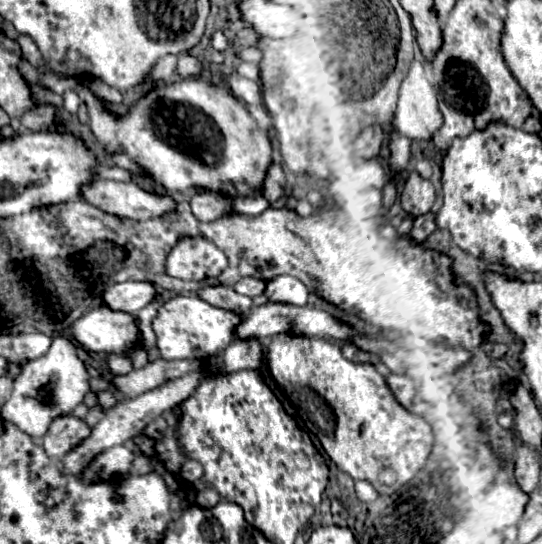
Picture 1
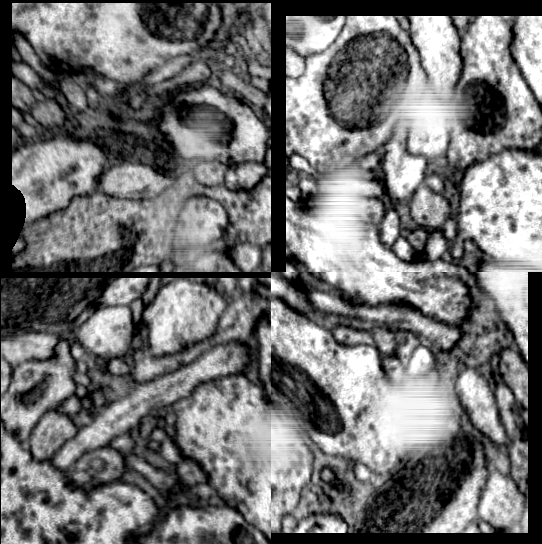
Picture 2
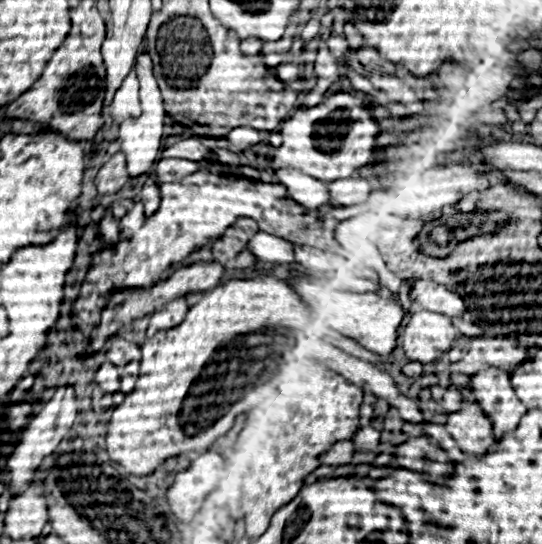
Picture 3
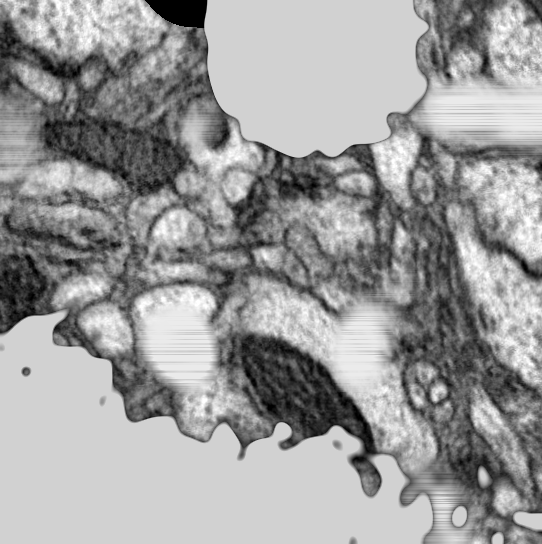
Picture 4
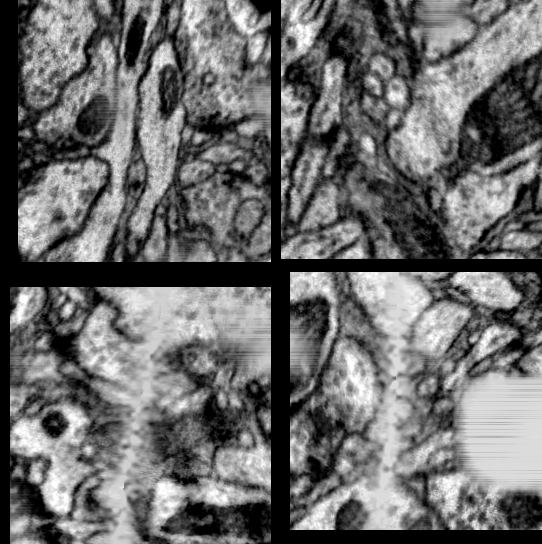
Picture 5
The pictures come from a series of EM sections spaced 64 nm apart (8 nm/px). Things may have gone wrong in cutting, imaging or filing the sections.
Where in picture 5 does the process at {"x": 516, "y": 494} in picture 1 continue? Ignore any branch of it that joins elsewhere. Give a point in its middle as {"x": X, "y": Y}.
{"x": 322, "y": 210}

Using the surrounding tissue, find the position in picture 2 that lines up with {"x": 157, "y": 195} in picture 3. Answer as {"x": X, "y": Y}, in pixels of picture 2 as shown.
{"x": 380, "y": 236}

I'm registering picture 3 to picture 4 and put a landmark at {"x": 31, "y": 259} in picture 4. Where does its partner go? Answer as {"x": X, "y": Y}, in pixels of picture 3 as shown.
{"x": 493, "y": 265}

